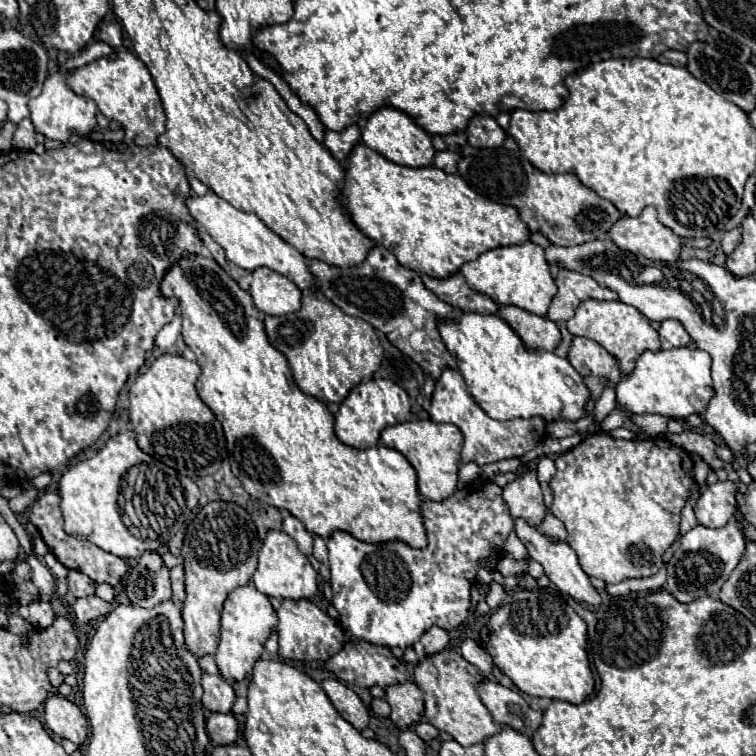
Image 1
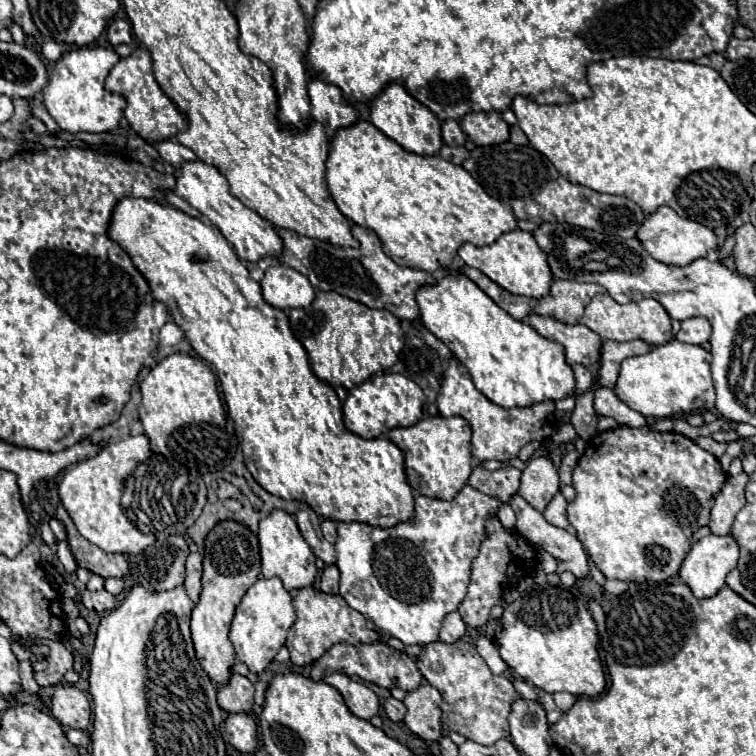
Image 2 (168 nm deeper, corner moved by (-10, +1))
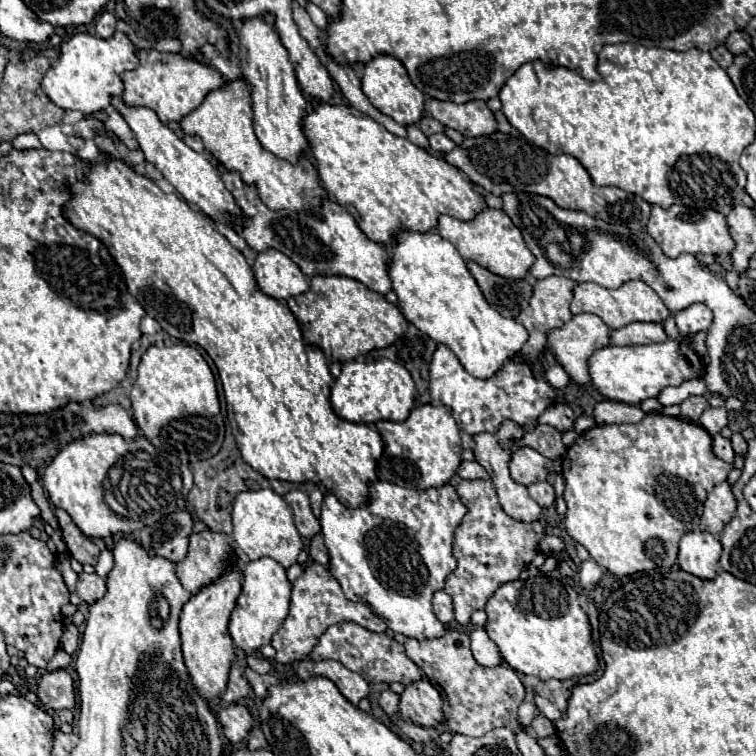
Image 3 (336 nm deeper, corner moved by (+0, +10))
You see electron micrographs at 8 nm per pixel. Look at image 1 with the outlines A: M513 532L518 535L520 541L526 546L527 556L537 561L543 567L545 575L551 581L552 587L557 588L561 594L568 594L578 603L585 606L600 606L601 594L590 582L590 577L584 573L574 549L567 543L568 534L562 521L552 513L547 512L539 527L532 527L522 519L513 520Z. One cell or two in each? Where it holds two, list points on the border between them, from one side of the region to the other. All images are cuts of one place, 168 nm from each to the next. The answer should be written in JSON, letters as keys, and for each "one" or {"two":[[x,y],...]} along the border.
{"A":{"two":[[537,527],[547,538],[554,542],[566,542]]}}

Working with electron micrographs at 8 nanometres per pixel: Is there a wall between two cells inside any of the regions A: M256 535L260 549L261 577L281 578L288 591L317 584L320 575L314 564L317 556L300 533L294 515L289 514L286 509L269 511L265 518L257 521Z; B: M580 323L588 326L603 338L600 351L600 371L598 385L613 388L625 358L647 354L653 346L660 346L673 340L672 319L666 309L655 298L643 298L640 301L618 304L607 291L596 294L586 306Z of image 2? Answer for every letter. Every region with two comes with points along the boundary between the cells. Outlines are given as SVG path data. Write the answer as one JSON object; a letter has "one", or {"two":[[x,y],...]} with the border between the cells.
{"A":"one","B":{"two":[[603,339],[629,341],[639,338],[645,340],[652,347]]}}

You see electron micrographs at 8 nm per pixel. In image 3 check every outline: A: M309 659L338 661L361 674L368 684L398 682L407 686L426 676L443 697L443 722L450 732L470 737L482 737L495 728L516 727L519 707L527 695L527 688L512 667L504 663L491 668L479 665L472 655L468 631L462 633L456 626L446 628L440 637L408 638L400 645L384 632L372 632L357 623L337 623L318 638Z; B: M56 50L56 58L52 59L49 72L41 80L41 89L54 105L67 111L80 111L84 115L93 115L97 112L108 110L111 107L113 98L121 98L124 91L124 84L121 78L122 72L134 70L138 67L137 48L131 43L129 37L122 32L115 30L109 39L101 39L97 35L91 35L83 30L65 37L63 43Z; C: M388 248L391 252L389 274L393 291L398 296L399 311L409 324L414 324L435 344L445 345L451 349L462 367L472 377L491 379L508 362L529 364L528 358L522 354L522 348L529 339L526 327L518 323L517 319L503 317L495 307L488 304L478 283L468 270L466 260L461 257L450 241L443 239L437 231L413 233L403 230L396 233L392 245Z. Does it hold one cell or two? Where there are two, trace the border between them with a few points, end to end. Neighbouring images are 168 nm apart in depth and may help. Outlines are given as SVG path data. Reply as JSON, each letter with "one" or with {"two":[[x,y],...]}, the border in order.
{"A":{"two":[[404,645],[405,654],[421,670],[423,675]]},"B":"one","C":"one"}

